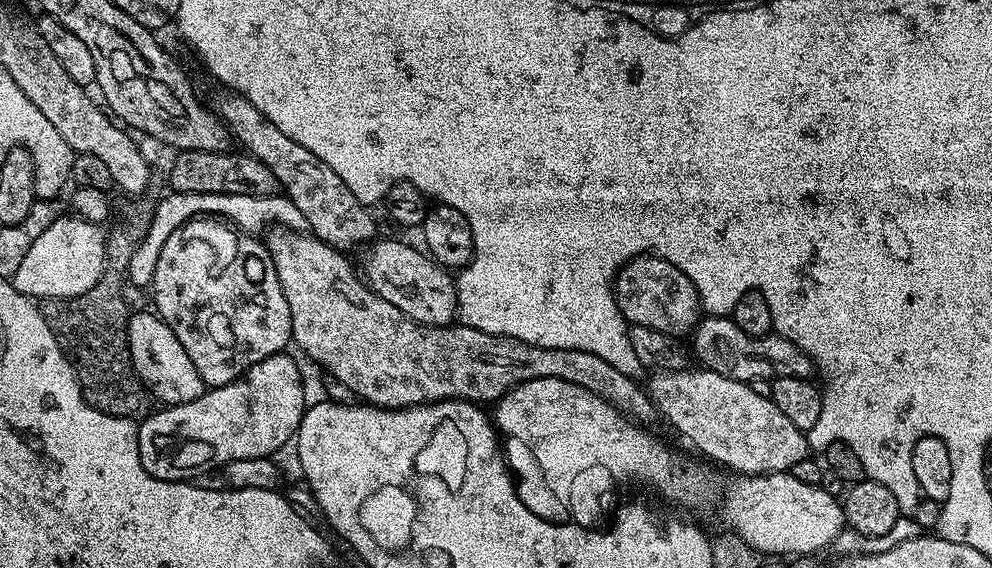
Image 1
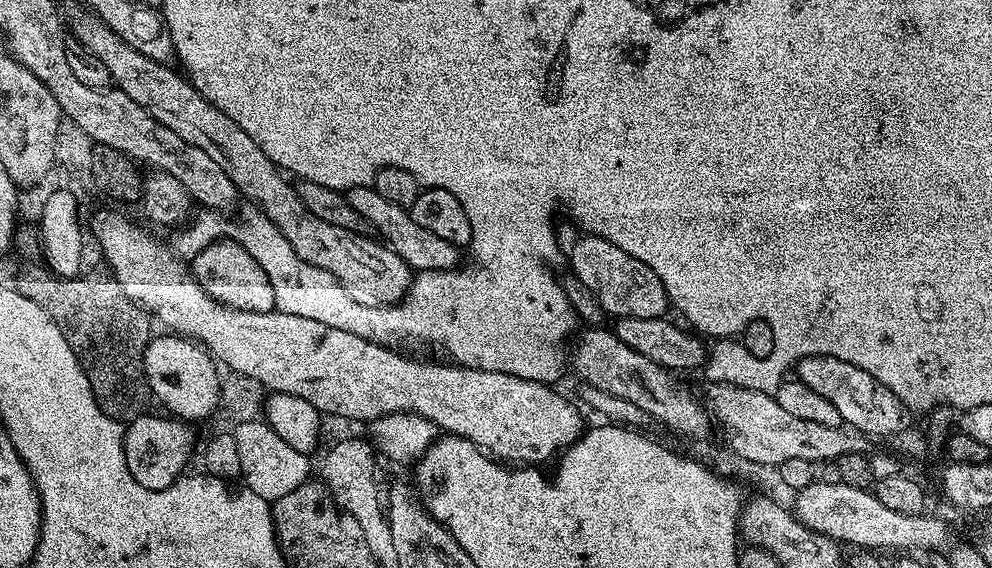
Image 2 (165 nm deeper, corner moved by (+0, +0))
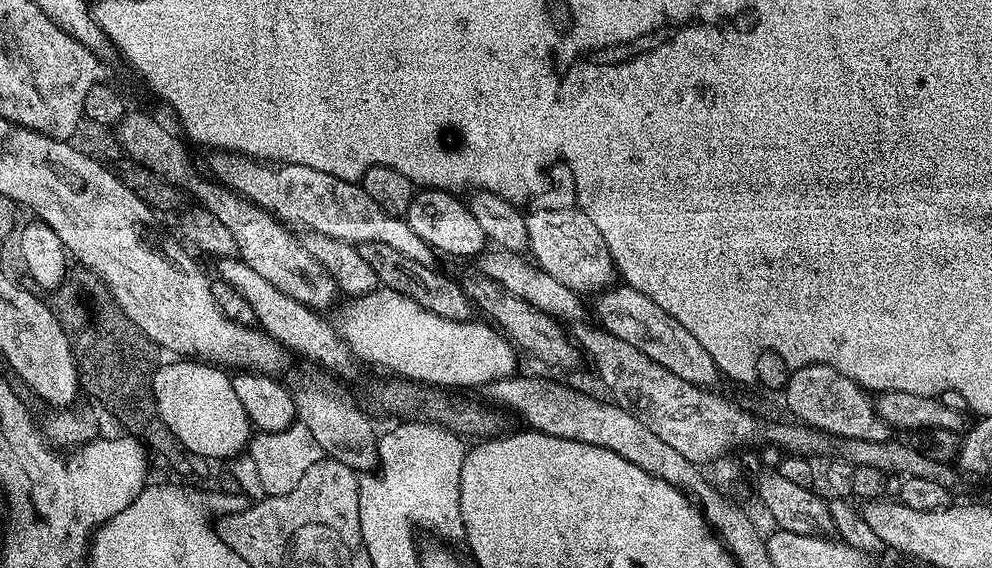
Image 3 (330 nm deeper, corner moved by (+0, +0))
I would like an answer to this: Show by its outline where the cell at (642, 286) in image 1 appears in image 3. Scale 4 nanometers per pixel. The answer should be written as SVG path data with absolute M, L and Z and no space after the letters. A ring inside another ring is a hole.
M579 207L572 212L543 212L532 216L526 230L528 252L536 267L546 270L546 274L562 282L562 286L581 294L596 294L613 283L618 268L612 263L612 249L602 242L598 226L594 226Z

